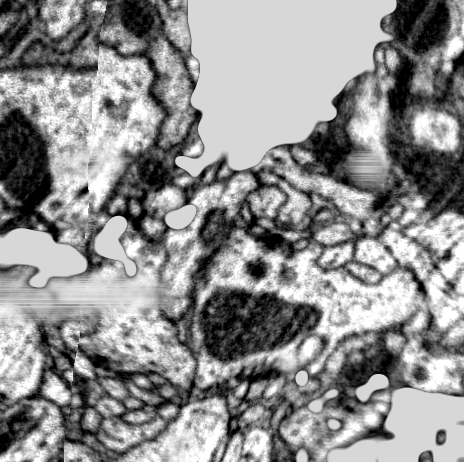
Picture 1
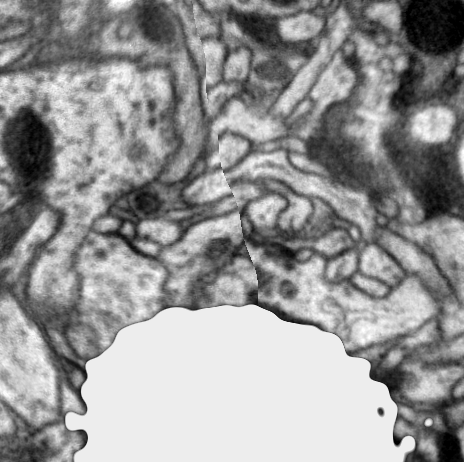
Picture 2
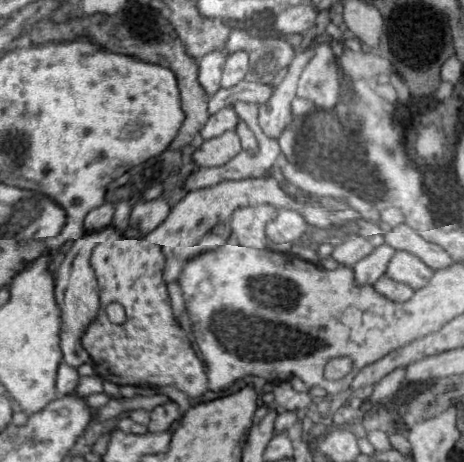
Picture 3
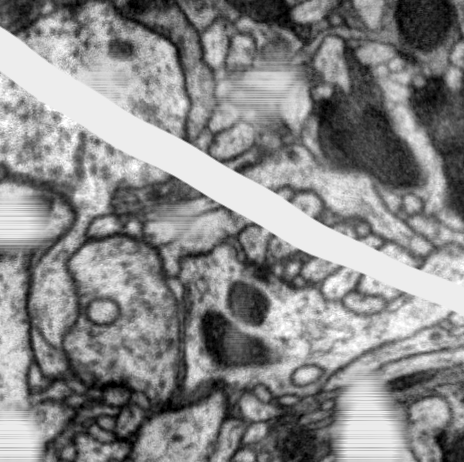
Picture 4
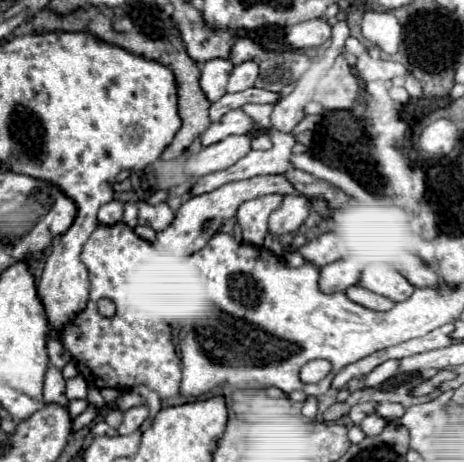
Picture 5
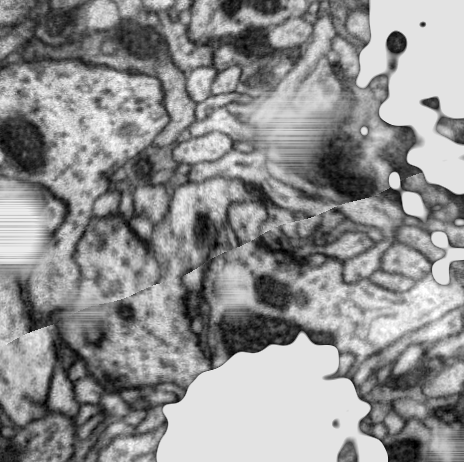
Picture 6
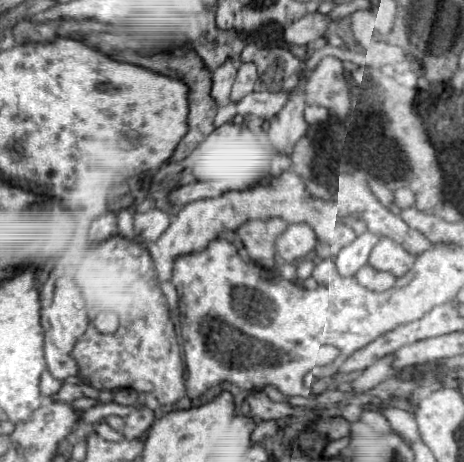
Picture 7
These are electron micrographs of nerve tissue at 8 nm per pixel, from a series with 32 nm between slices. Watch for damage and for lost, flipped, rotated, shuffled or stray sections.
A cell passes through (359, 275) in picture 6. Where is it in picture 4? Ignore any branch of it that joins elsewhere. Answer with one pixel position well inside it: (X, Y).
(343, 282)

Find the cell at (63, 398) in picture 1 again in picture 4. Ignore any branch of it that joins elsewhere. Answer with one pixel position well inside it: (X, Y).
(37, 382)

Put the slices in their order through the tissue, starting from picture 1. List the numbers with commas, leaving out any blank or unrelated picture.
1, 2, 6, 5, 3, 7, 4

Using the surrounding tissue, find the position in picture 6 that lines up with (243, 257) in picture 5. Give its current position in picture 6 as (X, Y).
(265, 260)

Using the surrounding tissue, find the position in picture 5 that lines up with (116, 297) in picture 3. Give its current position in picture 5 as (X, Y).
(109, 291)

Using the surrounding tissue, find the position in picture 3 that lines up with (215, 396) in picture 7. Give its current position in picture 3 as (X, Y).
(240, 385)

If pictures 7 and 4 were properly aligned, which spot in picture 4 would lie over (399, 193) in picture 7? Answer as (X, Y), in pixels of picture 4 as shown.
(405, 200)

